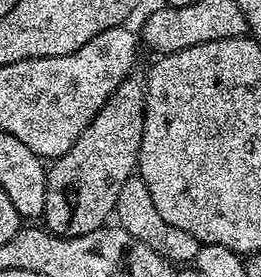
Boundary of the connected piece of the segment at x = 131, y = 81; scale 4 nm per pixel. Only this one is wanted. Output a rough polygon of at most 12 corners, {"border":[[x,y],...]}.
{"border":[[132,72],[47,166],[42,225],[108,225],[136,173],[147,83]]}

